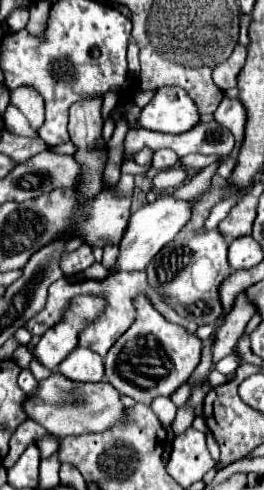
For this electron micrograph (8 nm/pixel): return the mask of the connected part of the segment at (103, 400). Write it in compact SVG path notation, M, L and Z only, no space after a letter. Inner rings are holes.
M53 372L47 380L39 382L39 394L31 396L25 402L25 412L29 414L31 420L39 422L47 432L59 438L87 432L103 432L125 416L119 392L109 382L95 382L95 384L71 382L63 378L59 372Z

